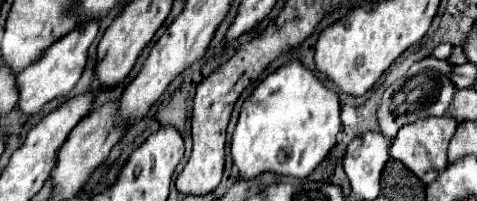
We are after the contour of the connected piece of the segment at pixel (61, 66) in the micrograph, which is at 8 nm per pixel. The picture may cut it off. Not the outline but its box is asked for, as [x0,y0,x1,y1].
[16,24,98,116]

